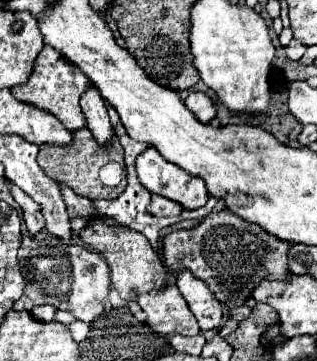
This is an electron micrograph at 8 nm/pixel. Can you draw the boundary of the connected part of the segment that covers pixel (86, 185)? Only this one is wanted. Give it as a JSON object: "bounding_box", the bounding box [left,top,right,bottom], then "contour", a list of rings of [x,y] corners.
{"bounding_box":[37,127,123,199],"contour":[[[83,127],[81,131],[73,131],[73,141],[65,147],[59,147],[59,145],[41,145],[39,147],[39,157],[37,157],[41,169],[53,177],[57,183],[63,183],[67,187],[71,187],[77,195],[85,195],[89,199],[115,199],[123,187],[107,187],[101,183],[99,179],[99,169],[111,161],[117,161],[119,165],[123,165],[123,151],[121,151],[121,145],[119,145],[119,139],[117,135],[111,137],[109,145],[99,145],[91,131],[87,127]]]}

